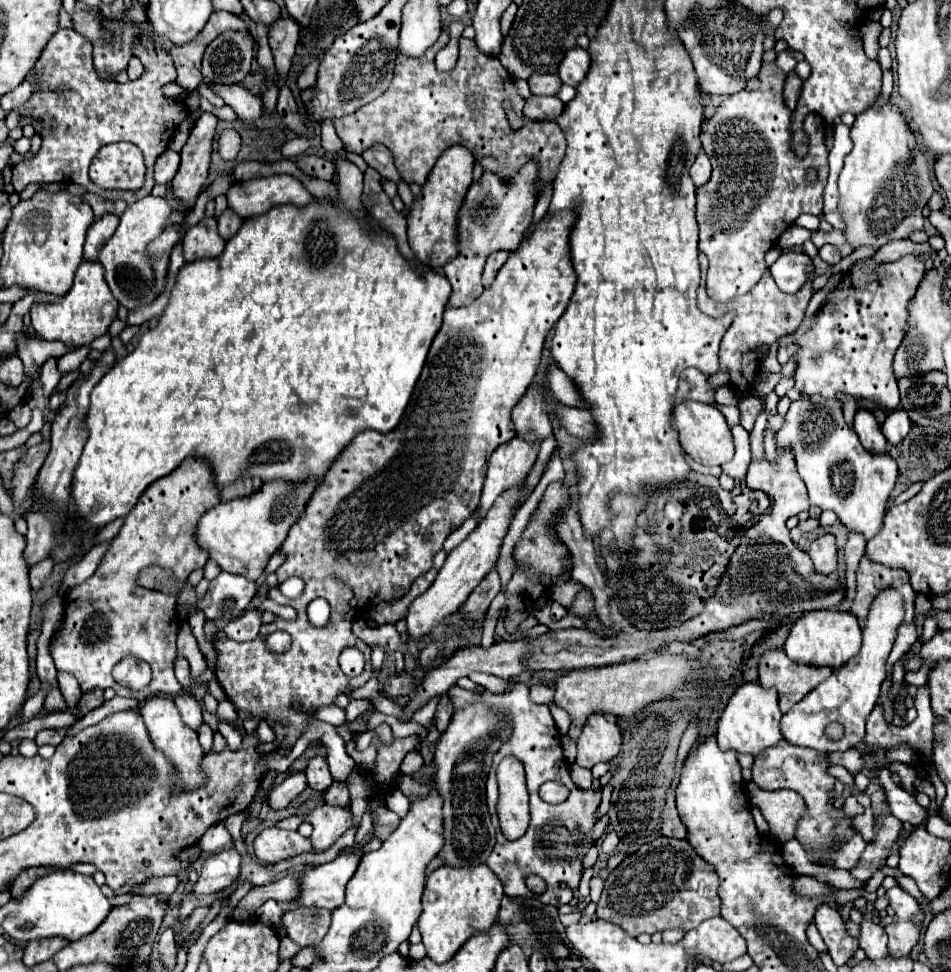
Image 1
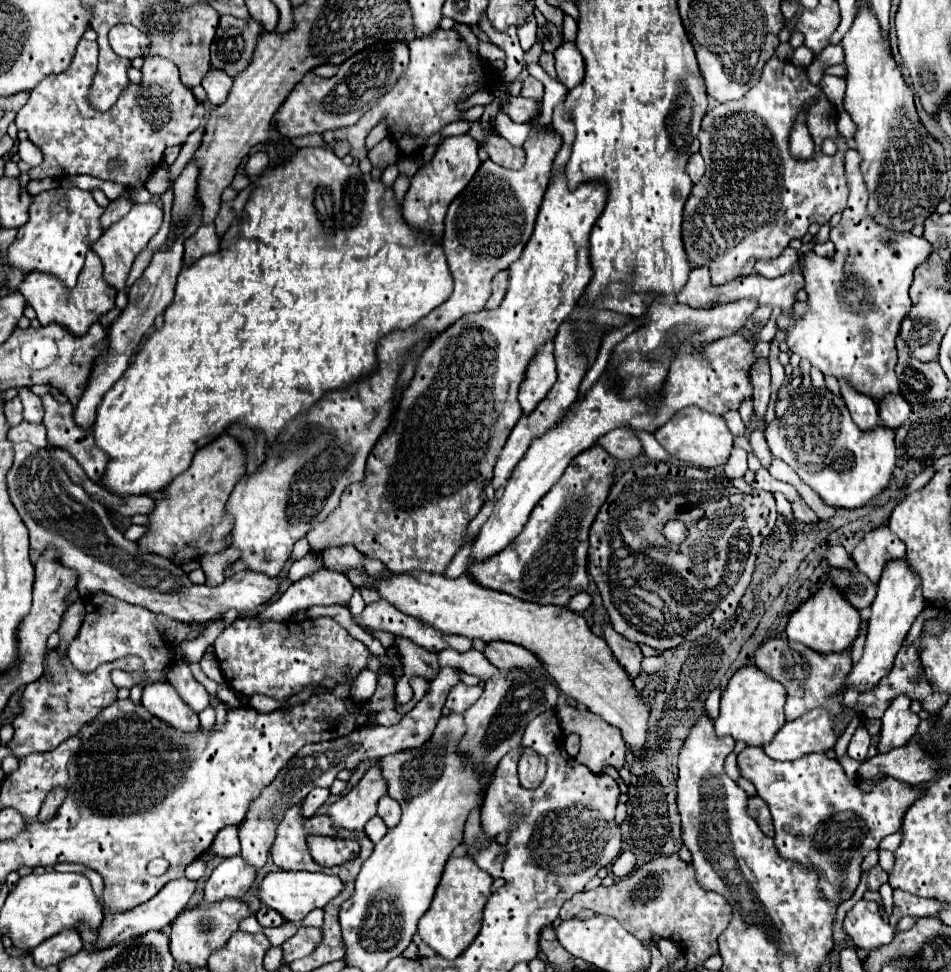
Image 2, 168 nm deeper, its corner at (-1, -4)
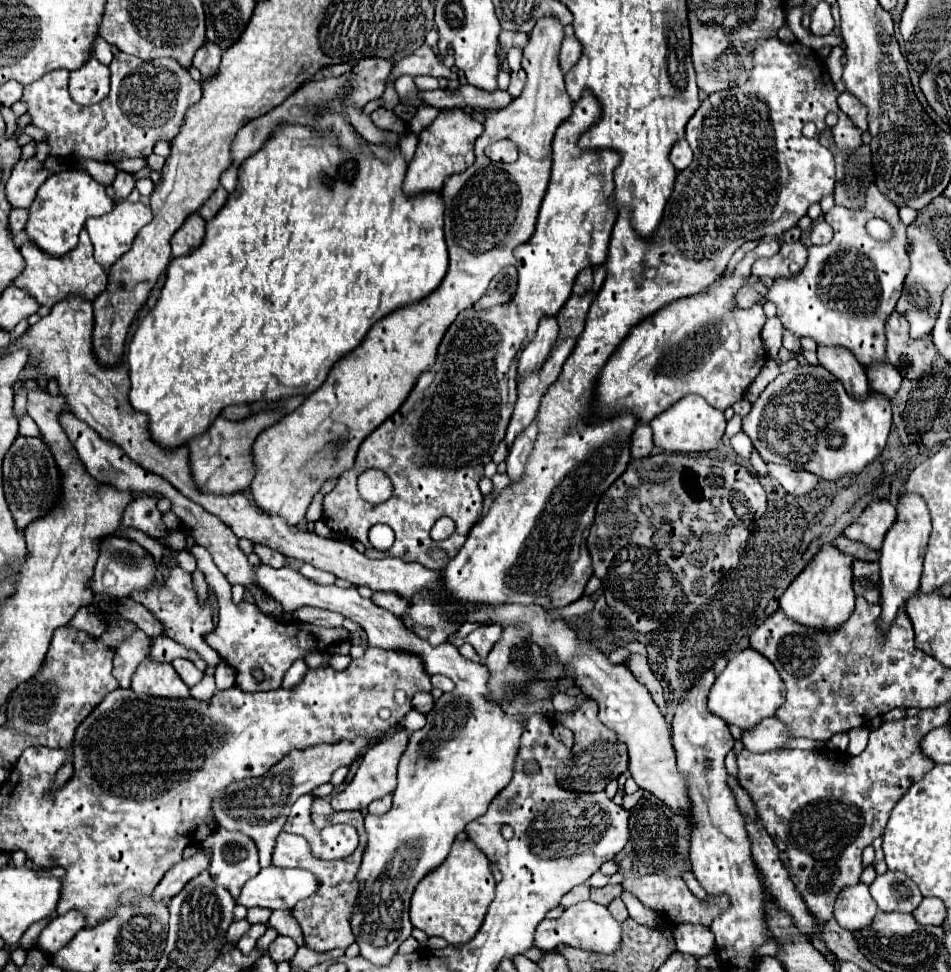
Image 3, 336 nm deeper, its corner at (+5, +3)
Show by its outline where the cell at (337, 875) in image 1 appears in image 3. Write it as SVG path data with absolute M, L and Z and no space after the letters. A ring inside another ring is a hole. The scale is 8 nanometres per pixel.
M270 865L252 877L238 897L244 907L292 909L298 901L308 899L318 891L320 883L314 873L306 869L282 869Z

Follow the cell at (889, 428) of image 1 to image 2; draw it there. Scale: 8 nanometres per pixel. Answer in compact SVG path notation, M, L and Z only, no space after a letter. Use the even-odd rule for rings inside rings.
M888 394L878 402L880 422L888 428L898 428L910 414L910 404L900 394Z

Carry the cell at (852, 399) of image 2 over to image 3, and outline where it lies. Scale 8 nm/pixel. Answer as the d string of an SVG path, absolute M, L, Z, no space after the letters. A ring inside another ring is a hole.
M818 347L818 361L824 369L828 369L844 387L846 393L854 399L866 399L868 397L868 379L866 379L866 369L858 365L854 355L846 349L836 349L836 347Z

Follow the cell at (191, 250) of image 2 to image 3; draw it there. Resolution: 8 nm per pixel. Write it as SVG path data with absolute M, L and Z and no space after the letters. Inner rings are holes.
M198 213L190 215L172 237L172 255L182 257L196 251L204 241L204 231L206 231L206 221Z

